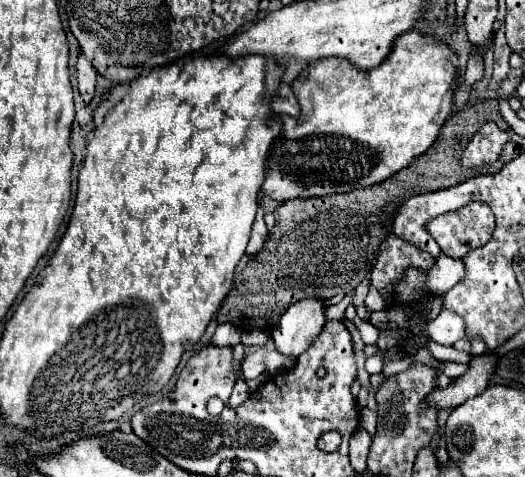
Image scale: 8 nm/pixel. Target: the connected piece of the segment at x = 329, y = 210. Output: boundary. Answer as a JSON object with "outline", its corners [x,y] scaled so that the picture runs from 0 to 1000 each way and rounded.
{"outline":[[[912,212],[909,220],[897,220],[897,224],[886,224],[882,233],[863,237],[848,254],[848,262],[840,266],[840,283],[829,296],[829,304],[813,321],[794,329],[787,338],[787,346],[779,346],[775,354],[726,379],[726,388],[710,388],[703,396],[676,396],[672,405],[653,405],[642,413],[589,413],[589,421],[539,421],[539,430],[528,430],[528,438],[520,442],[528,455],[528,468],[512,484],[509,505],[501,509],[497,526],[486,530],[474,543],[463,572],[451,577],[444,606],[436,610],[432,627],[421,639],[417,673],[421,677],[440,673],[448,681],[459,677],[459,690],[478,686],[478,681],[490,681],[490,686],[512,681],[512,690],[516,690],[528,681],[528,673],[543,656],[543,648],[562,631],[573,631],[585,623],[623,623],[627,627],[646,614],[672,610],[707,572],[707,556],[714,551],[718,522],[722,522],[726,505],[741,493],[741,480],[737,480],[737,476],[745,476],[741,459],[752,451],[752,442],[768,417],[798,409],[798,405],[817,405],[817,400],[863,392],[863,388],[901,371],[905,363],[947,363],[954,354],[954,338],[928,346],[928,350],[909,350],[909,354],[886,354],[878,346],[878,321],[882,321],[886,304],[909,279],[909,270],[916,270],[916,262],[931,258],[931,249],[943,254],[947,262],[962,262],[962,249],[950,237],[947,212]]]}

